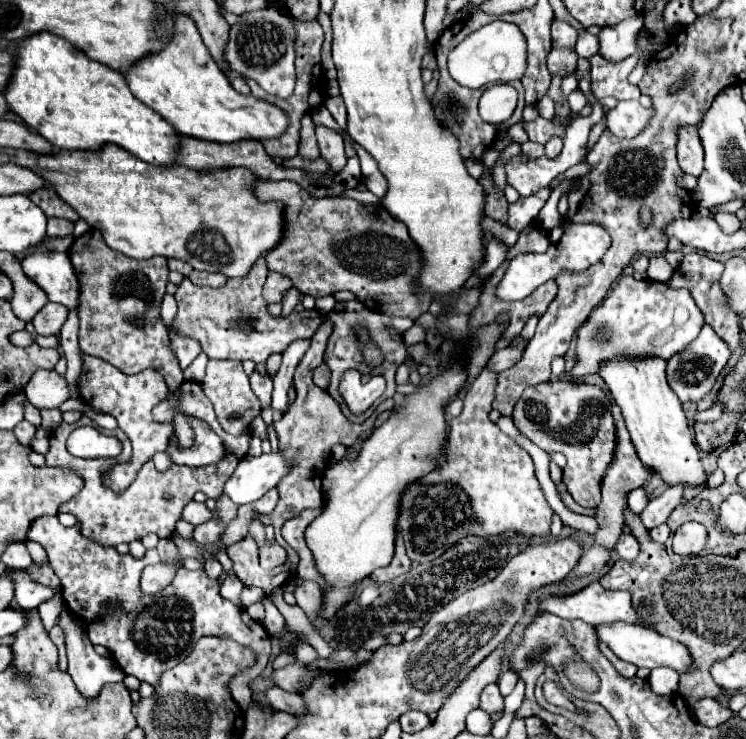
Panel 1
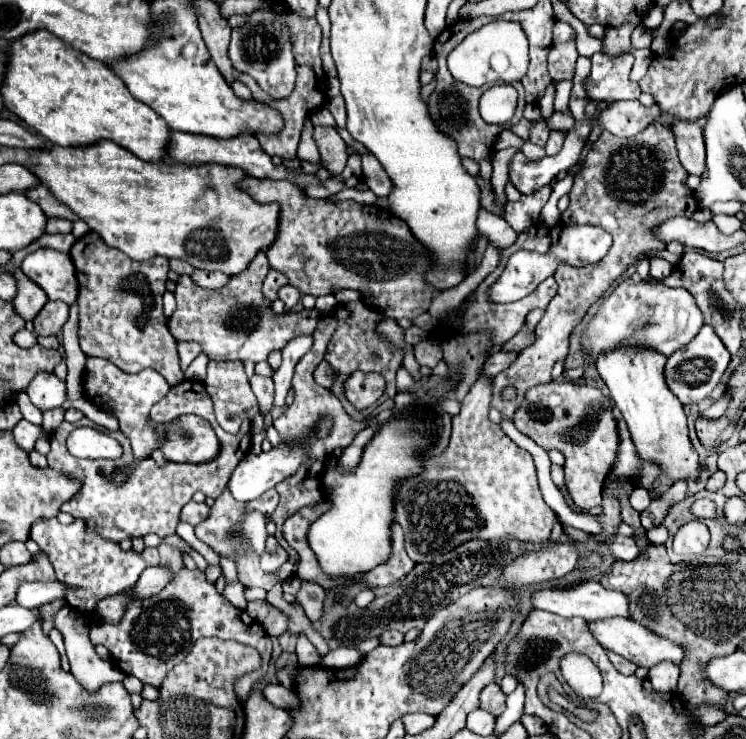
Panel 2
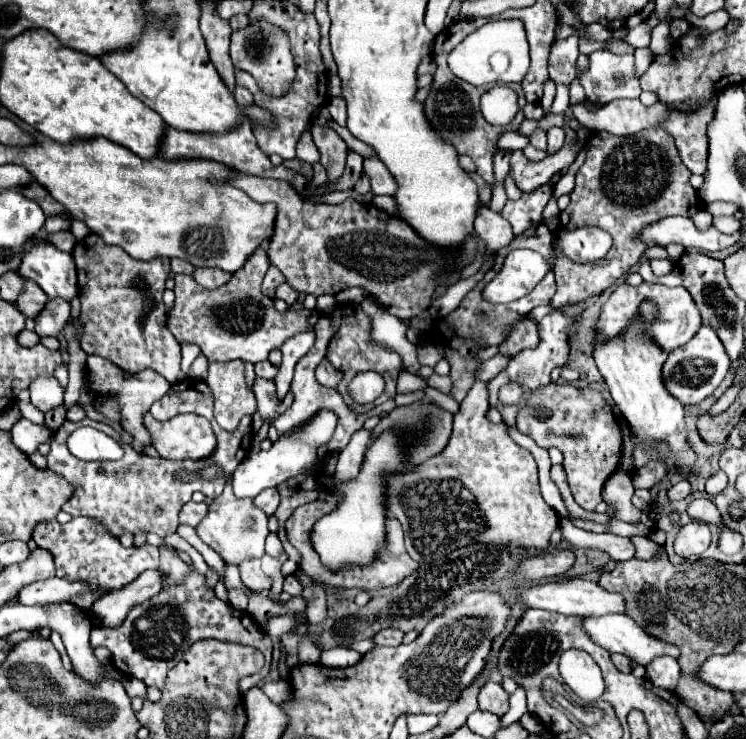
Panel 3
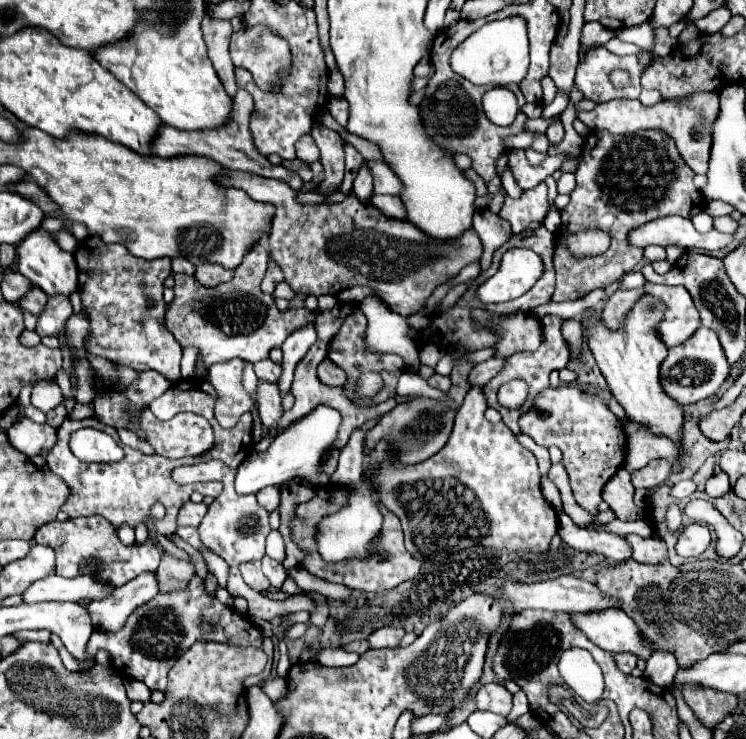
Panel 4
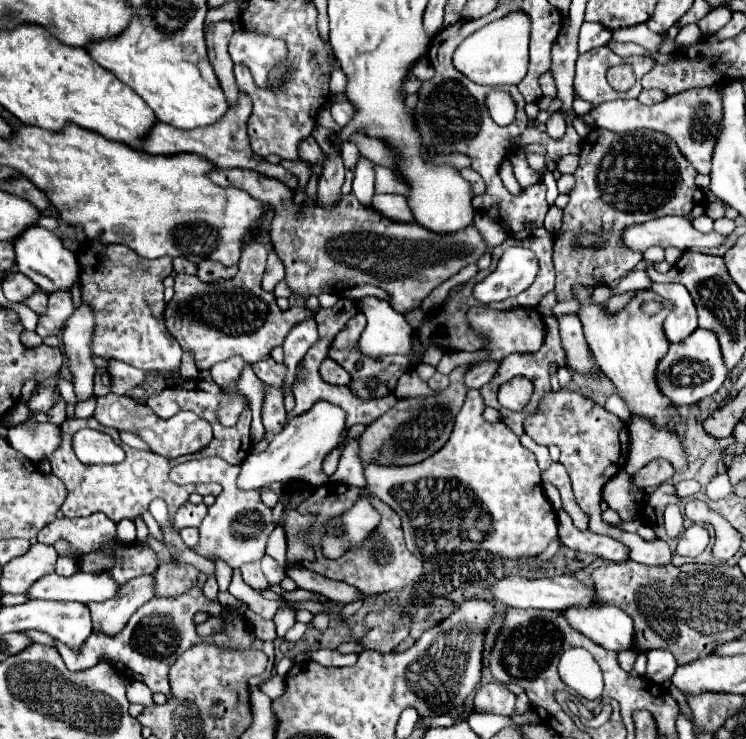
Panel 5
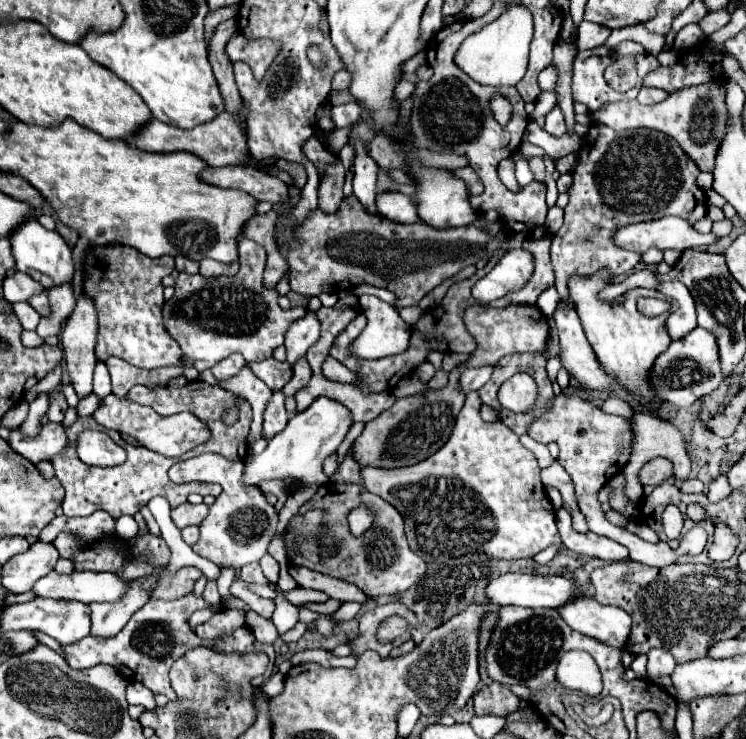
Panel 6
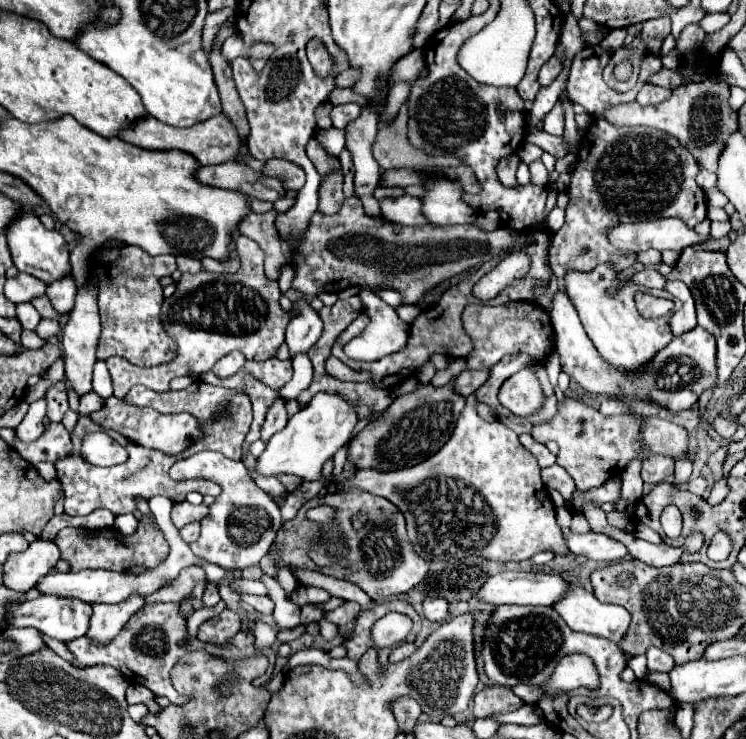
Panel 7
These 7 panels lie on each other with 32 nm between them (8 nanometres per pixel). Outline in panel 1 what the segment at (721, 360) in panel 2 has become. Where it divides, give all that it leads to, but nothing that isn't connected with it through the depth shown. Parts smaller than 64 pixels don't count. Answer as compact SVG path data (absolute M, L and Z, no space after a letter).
M704 324L700 334L688 344L688 348L684 352L678 352L676 356L672 356L672 360L668 362L668 366L666 366L668 384L674 390L674 394L680 398L680 402L698 402L714 388L728 358L730 358L730 350L728 350L726 342L708 324Z

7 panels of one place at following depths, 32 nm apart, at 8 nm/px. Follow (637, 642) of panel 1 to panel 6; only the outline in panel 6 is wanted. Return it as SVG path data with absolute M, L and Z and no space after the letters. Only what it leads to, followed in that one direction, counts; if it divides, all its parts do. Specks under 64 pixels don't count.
M580 592L580 596L574 596L568 604L562 604L558 608L558 614L572 630L616 648L622 648L630 634L632 620L628 612L616 606L604 606L584 592Z

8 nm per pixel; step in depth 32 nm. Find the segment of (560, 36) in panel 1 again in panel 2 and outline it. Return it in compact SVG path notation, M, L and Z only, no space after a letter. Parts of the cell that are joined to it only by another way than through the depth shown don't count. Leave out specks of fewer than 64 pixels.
M556 22L556 26L554 26L554 42L566 42L566 40L572 40L574 36L576 36L574 28L570 28L568 24Z

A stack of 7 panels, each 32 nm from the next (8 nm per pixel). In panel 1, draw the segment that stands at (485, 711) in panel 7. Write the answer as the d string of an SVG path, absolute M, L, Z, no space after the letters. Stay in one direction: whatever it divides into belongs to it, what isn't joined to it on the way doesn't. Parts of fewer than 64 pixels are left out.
M488 684L488 686L482 690L480 708L489 714L502 712L504 710L504 696L500 694L498 684Z

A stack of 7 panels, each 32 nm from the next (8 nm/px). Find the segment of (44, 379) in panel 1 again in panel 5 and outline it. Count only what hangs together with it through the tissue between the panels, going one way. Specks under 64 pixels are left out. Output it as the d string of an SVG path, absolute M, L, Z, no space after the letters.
M38 390L30 398L28 406L30 406L32 412L48 412L50 406L56 402L56 398L58 398L58 392L56 390Z

